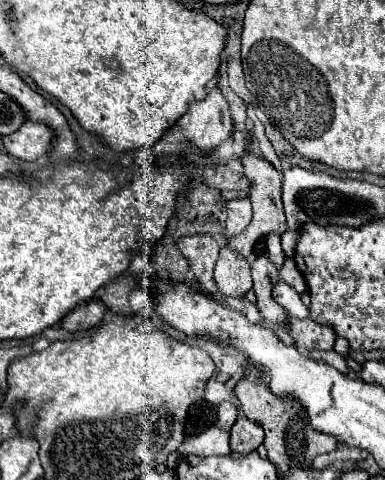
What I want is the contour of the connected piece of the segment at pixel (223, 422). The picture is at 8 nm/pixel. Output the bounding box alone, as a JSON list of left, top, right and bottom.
[218,402,238,430]

